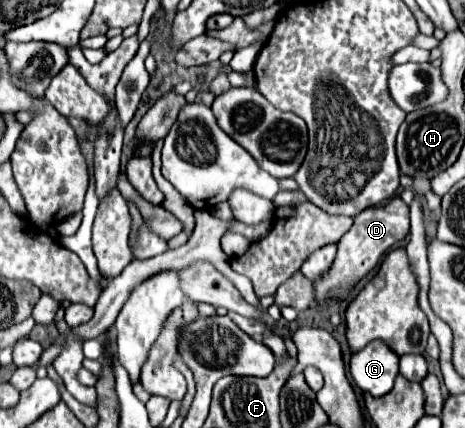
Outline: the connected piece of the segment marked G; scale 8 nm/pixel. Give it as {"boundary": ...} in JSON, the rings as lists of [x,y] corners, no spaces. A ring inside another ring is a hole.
{"boundary":[[[381,340],[369,342],[351,356],[351,376],[363,392],[383,396],[393,390],[399,374],[399,356]]]}

